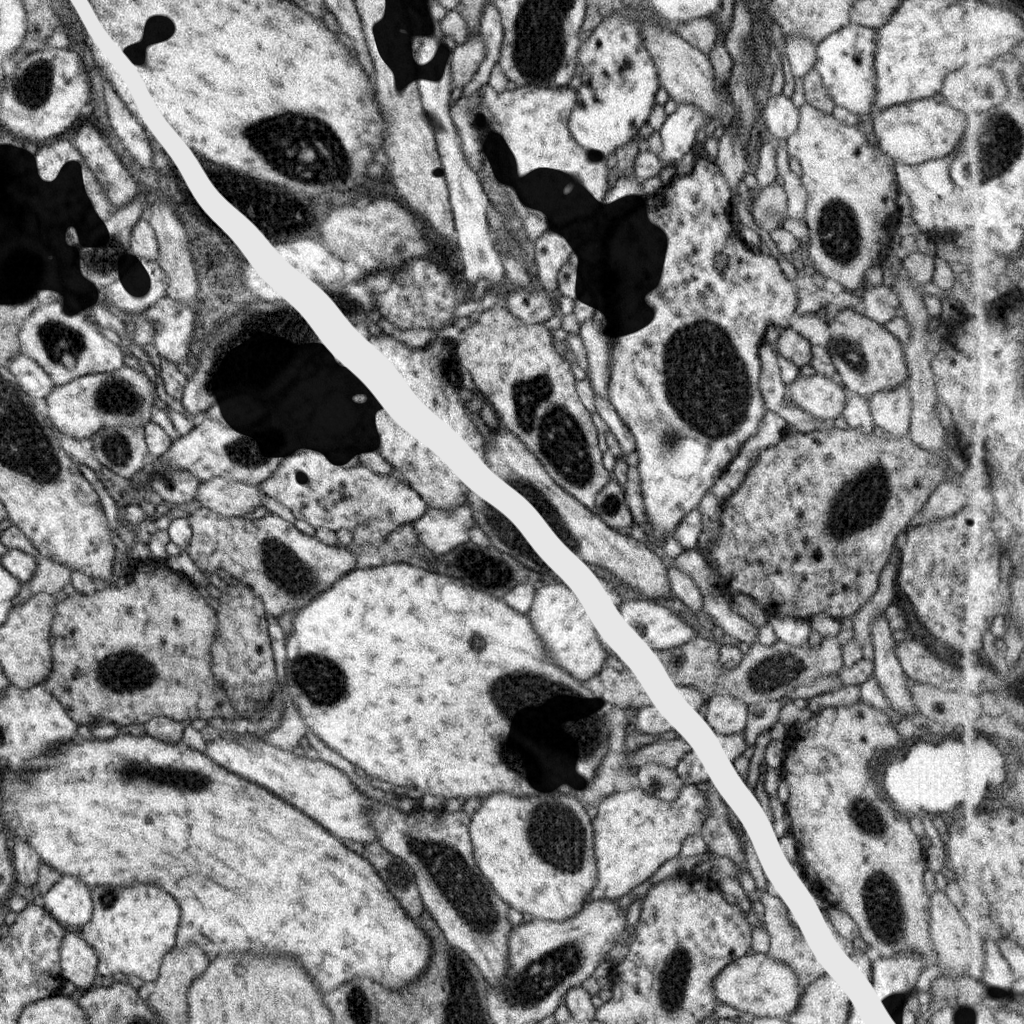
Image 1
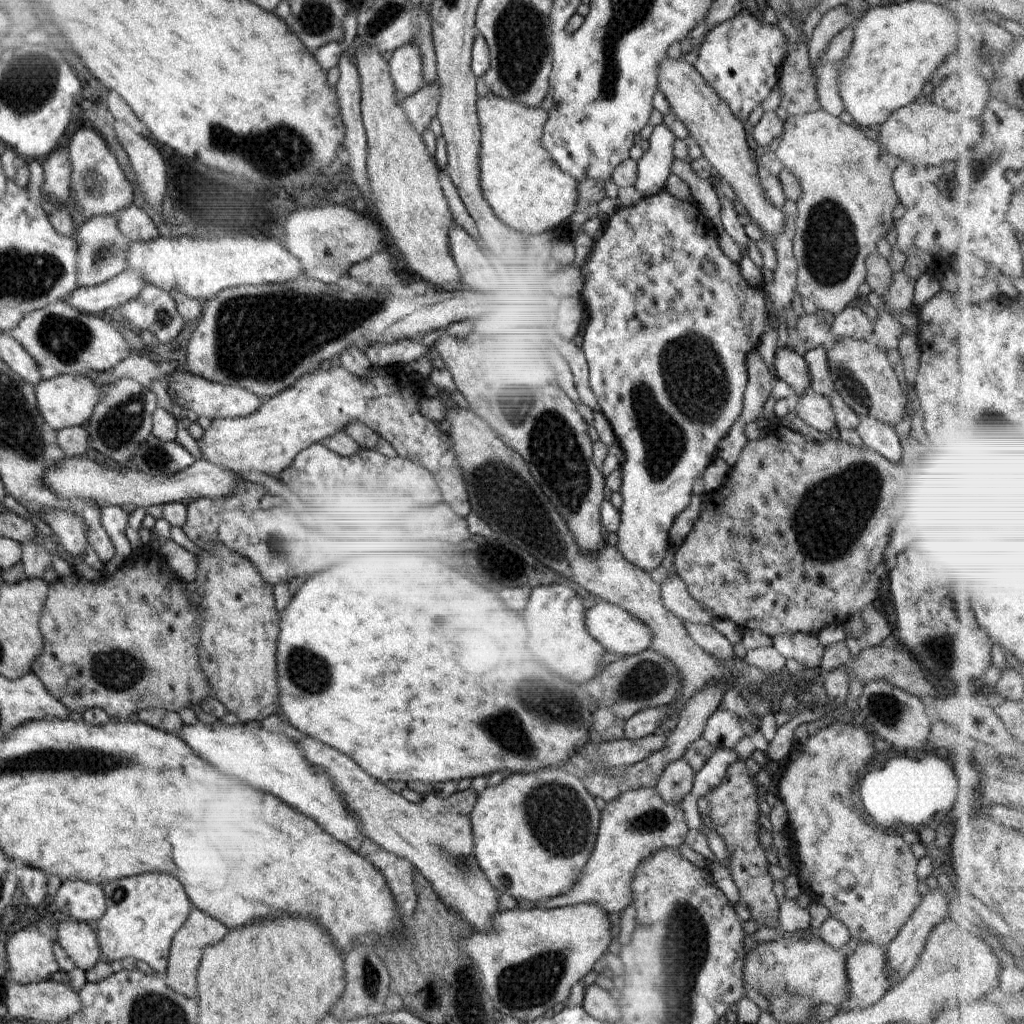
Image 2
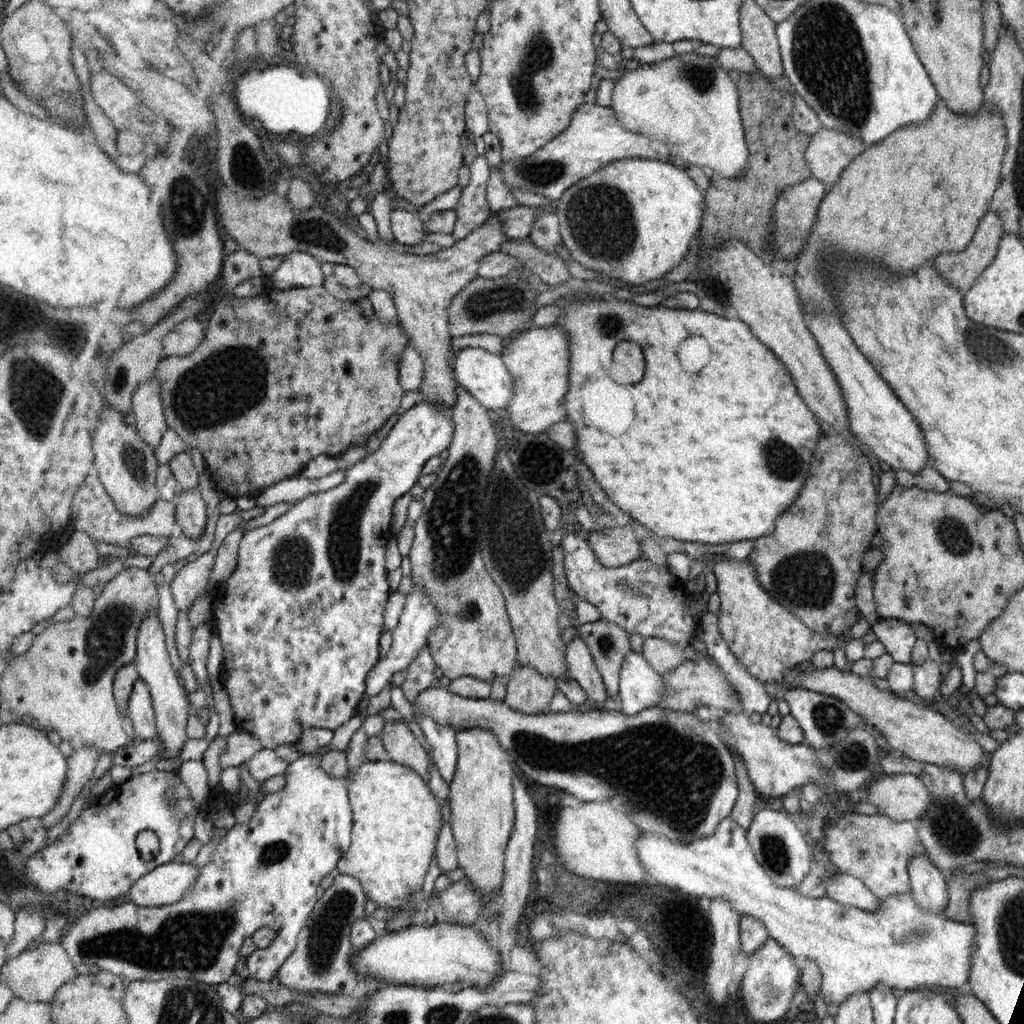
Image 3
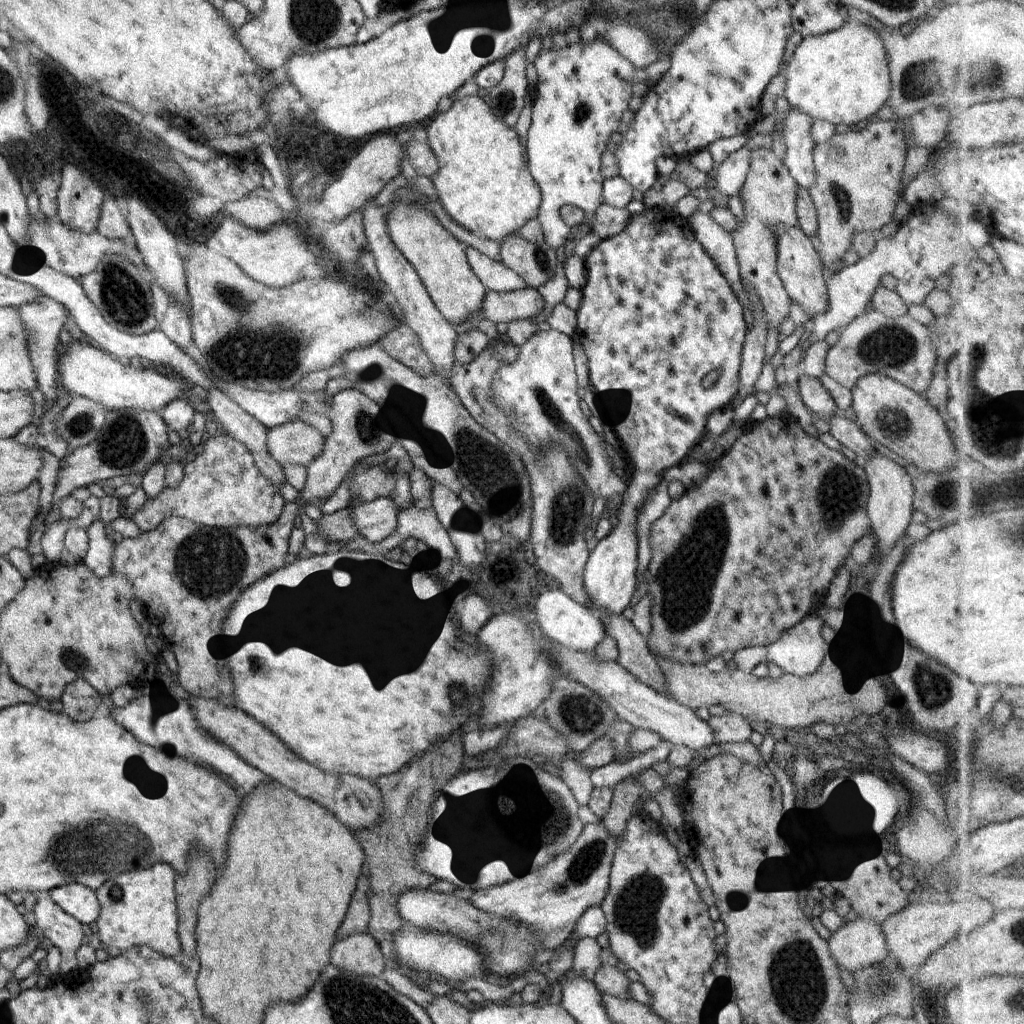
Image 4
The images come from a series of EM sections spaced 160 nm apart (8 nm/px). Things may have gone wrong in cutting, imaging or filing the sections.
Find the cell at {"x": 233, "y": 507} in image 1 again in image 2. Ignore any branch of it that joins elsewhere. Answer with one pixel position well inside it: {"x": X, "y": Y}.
{"x": 74, "y": 478}

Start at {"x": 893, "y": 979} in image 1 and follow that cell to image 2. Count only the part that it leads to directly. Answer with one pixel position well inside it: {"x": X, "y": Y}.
{"x": 904, "y": 951}

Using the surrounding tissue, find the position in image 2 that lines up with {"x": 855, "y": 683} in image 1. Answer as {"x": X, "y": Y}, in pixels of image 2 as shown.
{"x": 850, "y": 687}

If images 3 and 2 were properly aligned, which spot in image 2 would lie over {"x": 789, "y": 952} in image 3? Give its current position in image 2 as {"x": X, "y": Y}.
{"x": 82, "y": 219}

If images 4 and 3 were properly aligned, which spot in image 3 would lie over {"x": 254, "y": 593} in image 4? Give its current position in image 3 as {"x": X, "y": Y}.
{"x": 781, "y": 541}

